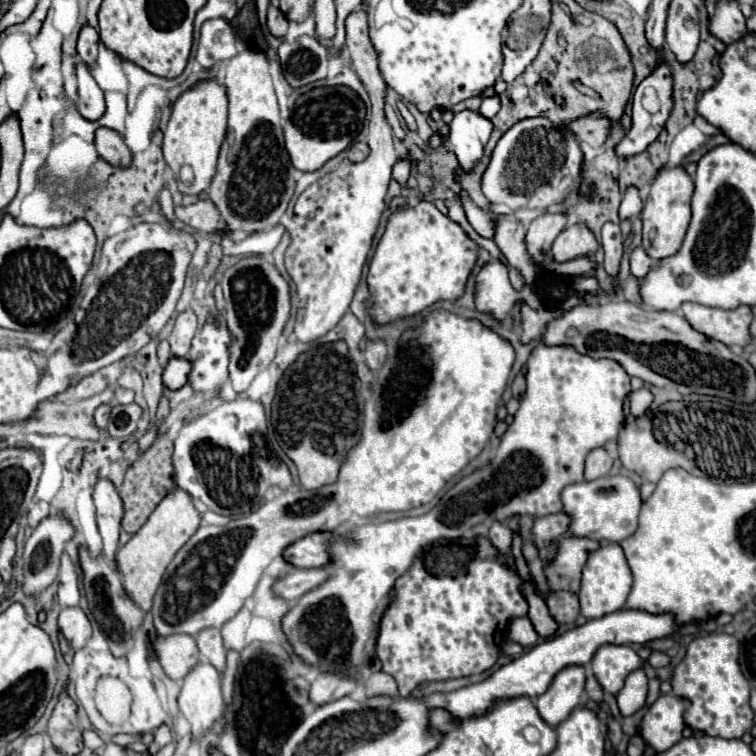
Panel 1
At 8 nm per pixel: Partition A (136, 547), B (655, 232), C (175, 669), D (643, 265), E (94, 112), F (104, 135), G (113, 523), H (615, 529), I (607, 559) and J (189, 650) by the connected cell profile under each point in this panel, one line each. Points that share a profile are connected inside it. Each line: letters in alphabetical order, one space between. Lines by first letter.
A
B
C J
D
E
F
G
H
I

